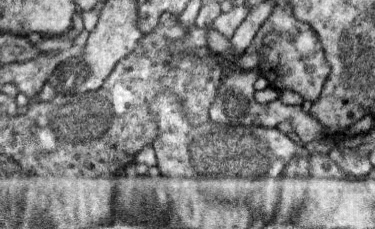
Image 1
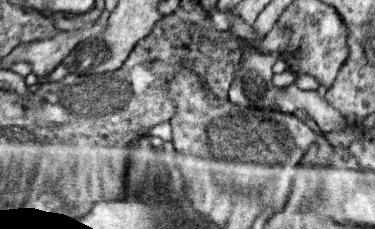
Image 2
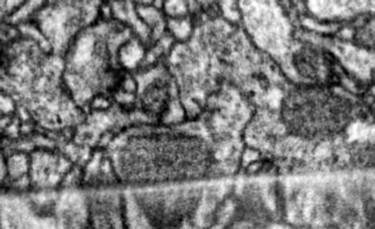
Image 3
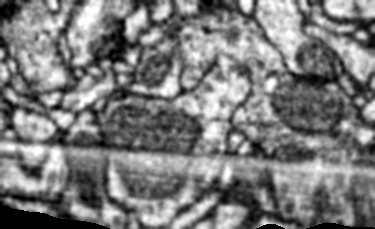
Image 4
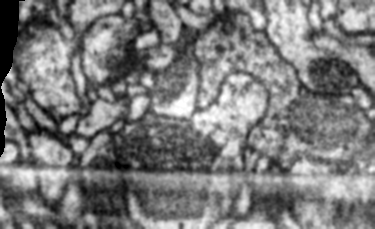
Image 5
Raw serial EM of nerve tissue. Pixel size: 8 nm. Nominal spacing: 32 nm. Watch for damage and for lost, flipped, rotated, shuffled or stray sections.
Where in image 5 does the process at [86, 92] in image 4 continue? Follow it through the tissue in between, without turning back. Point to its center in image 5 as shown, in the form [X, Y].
[102, 115]

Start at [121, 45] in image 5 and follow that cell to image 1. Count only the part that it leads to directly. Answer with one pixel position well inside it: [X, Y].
[295, 62]

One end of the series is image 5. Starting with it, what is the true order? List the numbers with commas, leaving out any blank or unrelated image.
5, 4, 3, 2, 1

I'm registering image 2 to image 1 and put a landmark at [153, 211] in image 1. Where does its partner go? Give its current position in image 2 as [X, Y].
[167, 191]

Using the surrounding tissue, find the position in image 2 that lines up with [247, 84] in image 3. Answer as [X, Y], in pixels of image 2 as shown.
[165, 65]

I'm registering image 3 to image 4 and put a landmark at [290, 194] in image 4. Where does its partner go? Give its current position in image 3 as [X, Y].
[299, 203]

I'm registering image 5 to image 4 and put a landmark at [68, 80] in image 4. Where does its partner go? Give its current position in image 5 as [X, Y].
[83, 105]

